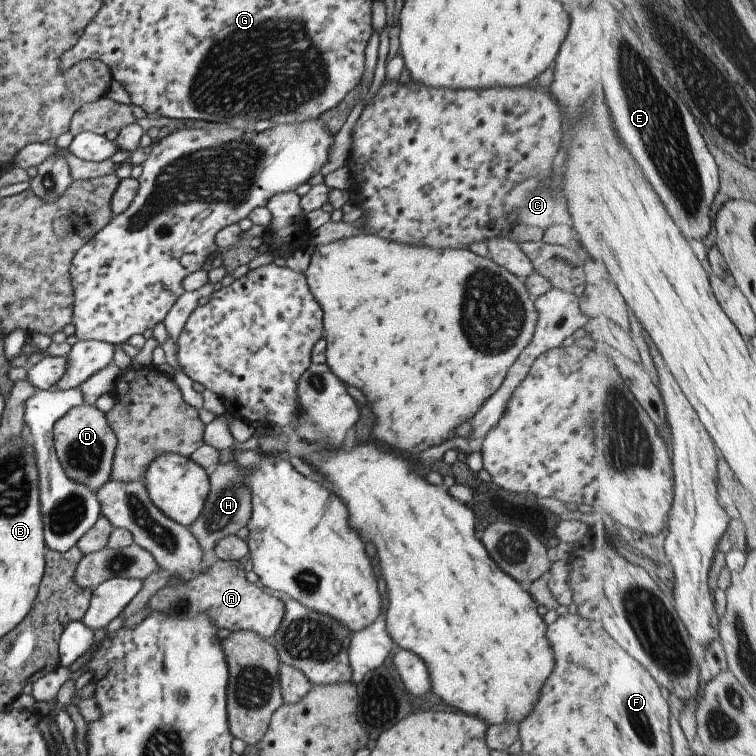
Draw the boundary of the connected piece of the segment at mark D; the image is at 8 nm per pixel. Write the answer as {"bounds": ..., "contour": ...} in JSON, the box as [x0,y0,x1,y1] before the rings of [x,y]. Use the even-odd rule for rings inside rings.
{"bounds":[51,403,116,492],"contour":[[[81,403],[67,410],[51,430],[53,435],[53,448],[57,462],[63,470],[63,474],[81,486],[95,492],[110,478],[110,468],[114,455],[116,438],[113,431],[107,426],[104,414],[94,405]]]}

